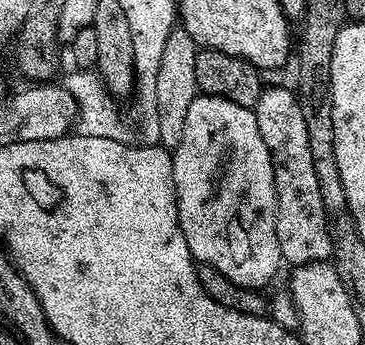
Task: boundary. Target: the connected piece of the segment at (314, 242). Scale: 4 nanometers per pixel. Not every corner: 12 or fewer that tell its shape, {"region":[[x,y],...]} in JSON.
{"region":[[261,88],[280,256],[333,256],[299,96]]}

